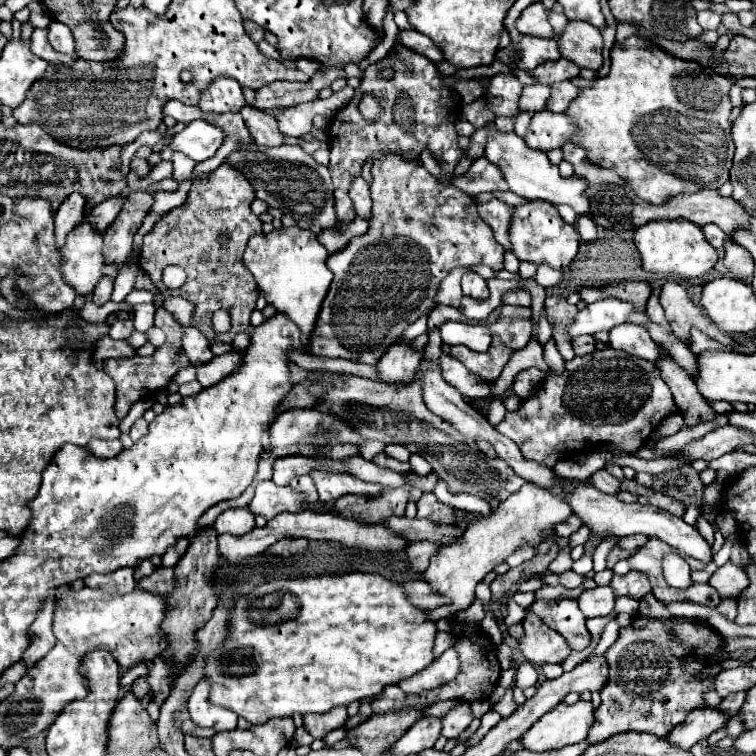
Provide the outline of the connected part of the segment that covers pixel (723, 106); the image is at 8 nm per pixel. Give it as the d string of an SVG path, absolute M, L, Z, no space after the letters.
M629 37L623 43L615 43L611 49L611 71L607 77L603 79L595 79L593 87L589 89L581 89L579 97L575 101L571 101L567 115L579 125L579 133L571 139L575 145L583 145L587 151L589 161L593 161L595 165L613 169L619 177L627 179L629 185L633 187L633 191L647 203L653 205L661 205L669 195L677 195L677 193L695 193L699 189L719 189L727 179L729 179L729 169L731 169L731 161L733 161L733 153L735 153L735 145L731 139L731 101L729 101L729 89L731 89L731 81L727 77L719 77L717 73L711 73L707 69L701 69L695 63L685 63L679 61L673 55L667 55L663 49L659 49L657 45L653 45L649 39L643 37Z

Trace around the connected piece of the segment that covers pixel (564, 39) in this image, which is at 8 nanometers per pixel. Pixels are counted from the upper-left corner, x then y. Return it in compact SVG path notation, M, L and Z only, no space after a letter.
M569 21L559 37L559 51L579 67L597 71L603 65L603 37L587 21Z

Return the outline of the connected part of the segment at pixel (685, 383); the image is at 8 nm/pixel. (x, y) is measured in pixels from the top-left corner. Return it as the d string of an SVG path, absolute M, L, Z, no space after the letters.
M659 357L655 365L661 371L663 381L669 385L675 397L675 405L679 409L679 415L683 417L683 427L695 427L699 423L711 423L717 419L717 413L707 405L703 395L695 389L695 381L689 377L687 371L681 369L681 365L673 357Z

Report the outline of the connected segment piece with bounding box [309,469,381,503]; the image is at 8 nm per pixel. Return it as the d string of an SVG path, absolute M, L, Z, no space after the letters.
M313 469L309 471L317 491L319 491L319 499L323 503L335 503L339 497L349 495L349 493L357 493L357 495L377 495L381 491L381 485L373 485L373 483L365 483L359 477L347 473L347 471L321 471L321 469Z

